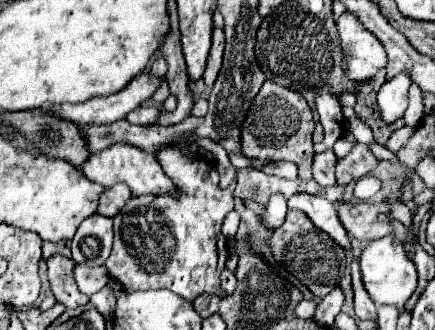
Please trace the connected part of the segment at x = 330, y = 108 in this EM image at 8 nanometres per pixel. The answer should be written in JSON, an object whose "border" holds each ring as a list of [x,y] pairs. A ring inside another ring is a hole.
{"border":[[[319,94],[315,100],[319,120],[325,128],[323,142],[315,144],[315,152],[321,153],[332,149],[333,145],[343,136],[343,106],[335,94]]]}

